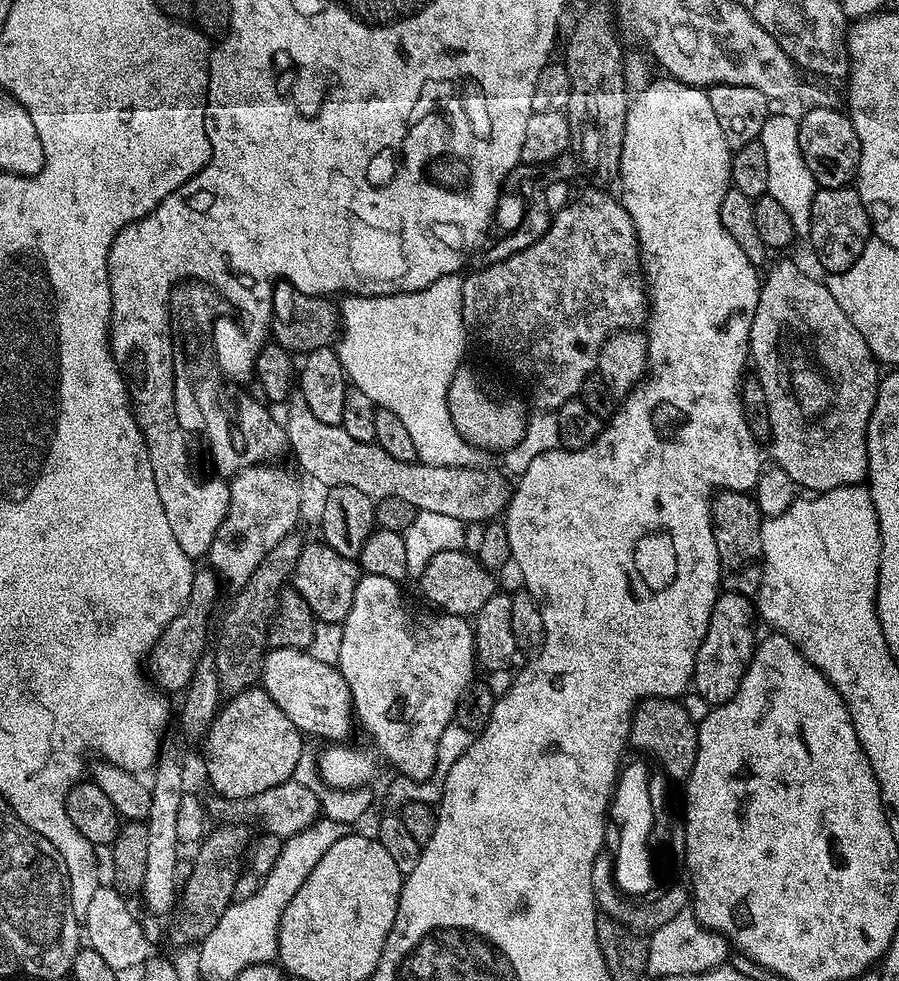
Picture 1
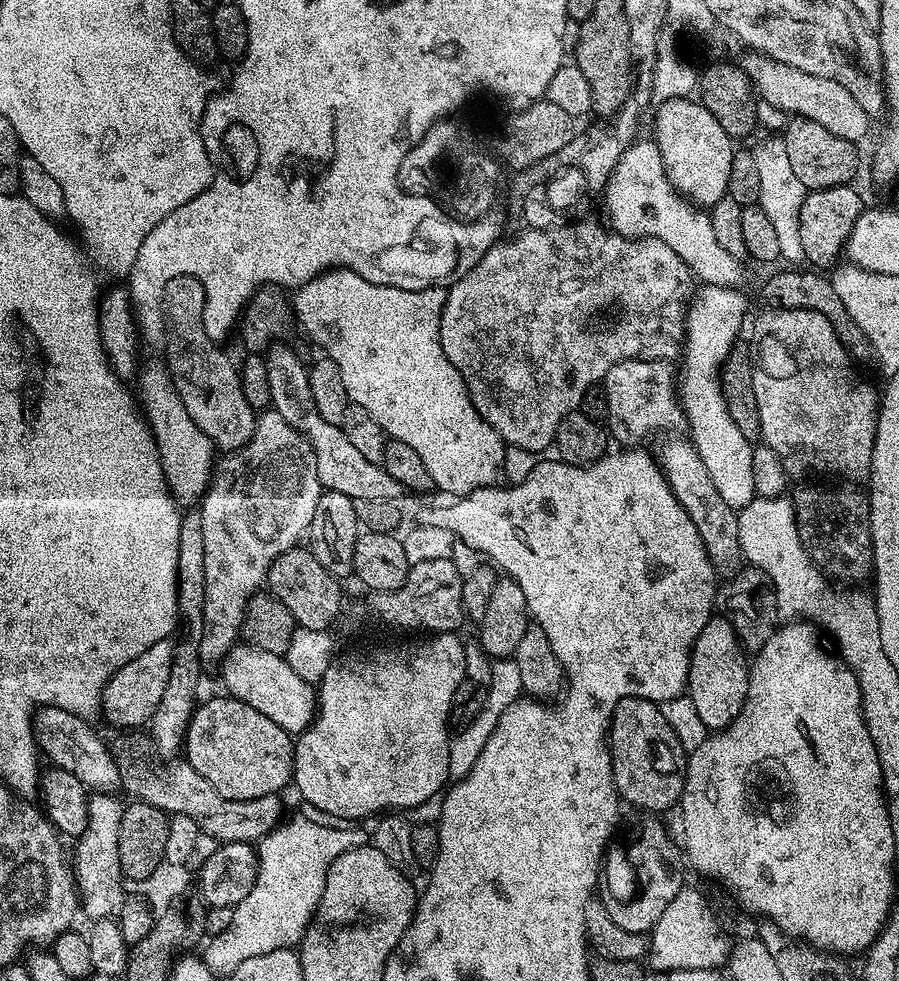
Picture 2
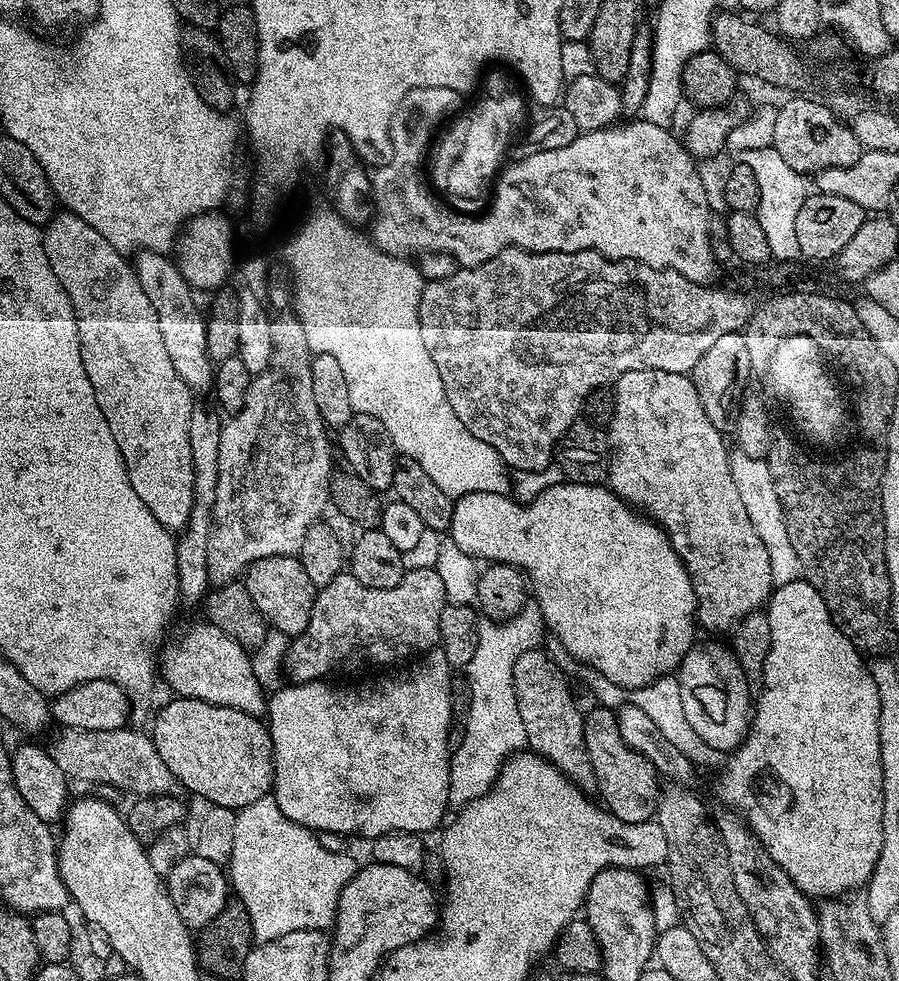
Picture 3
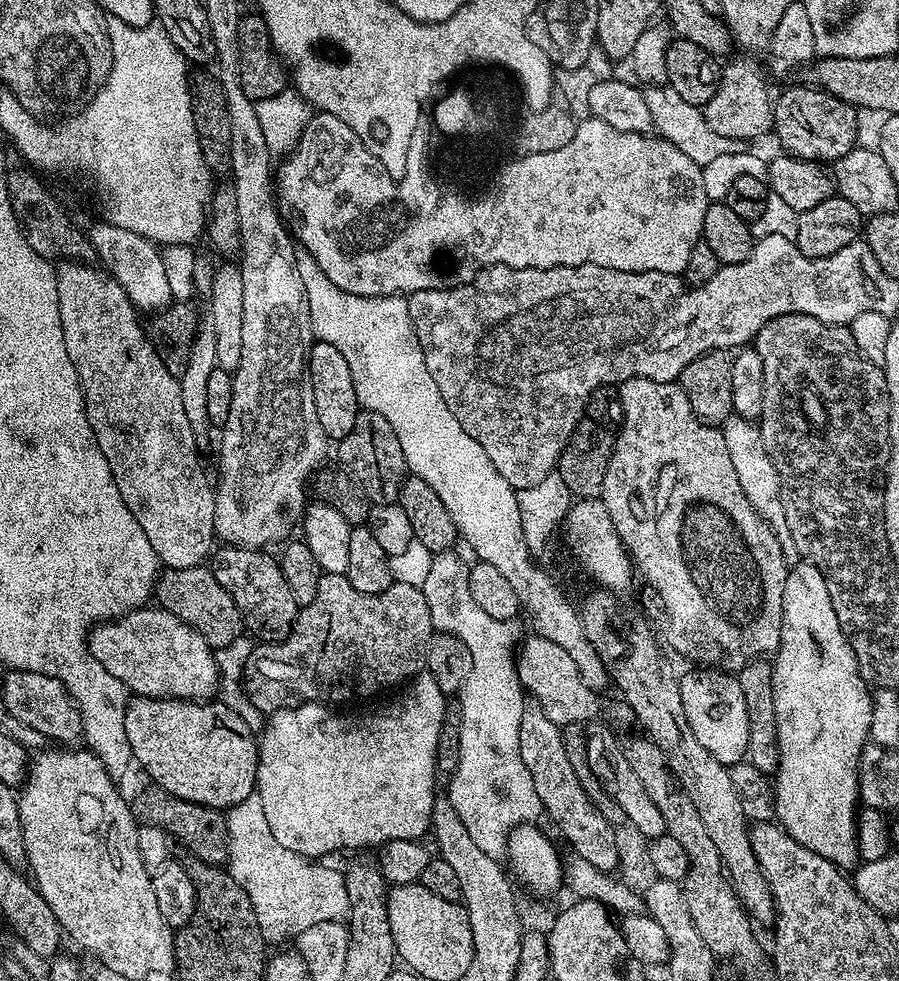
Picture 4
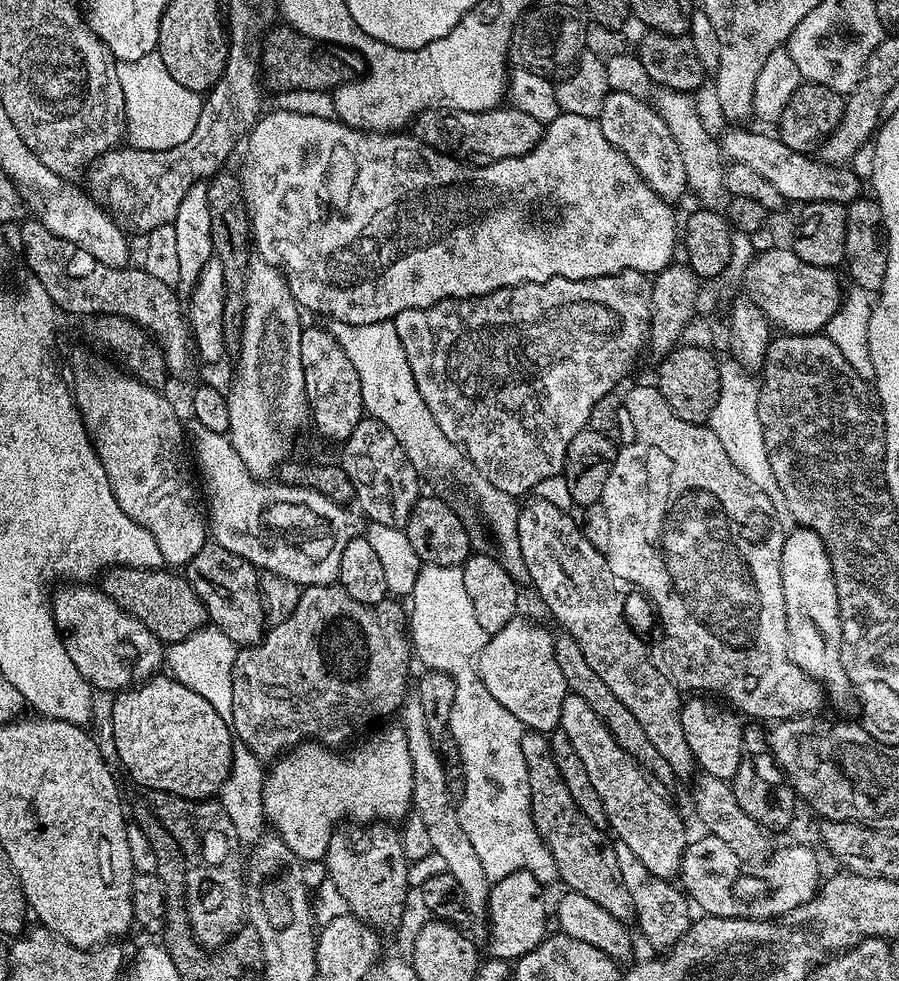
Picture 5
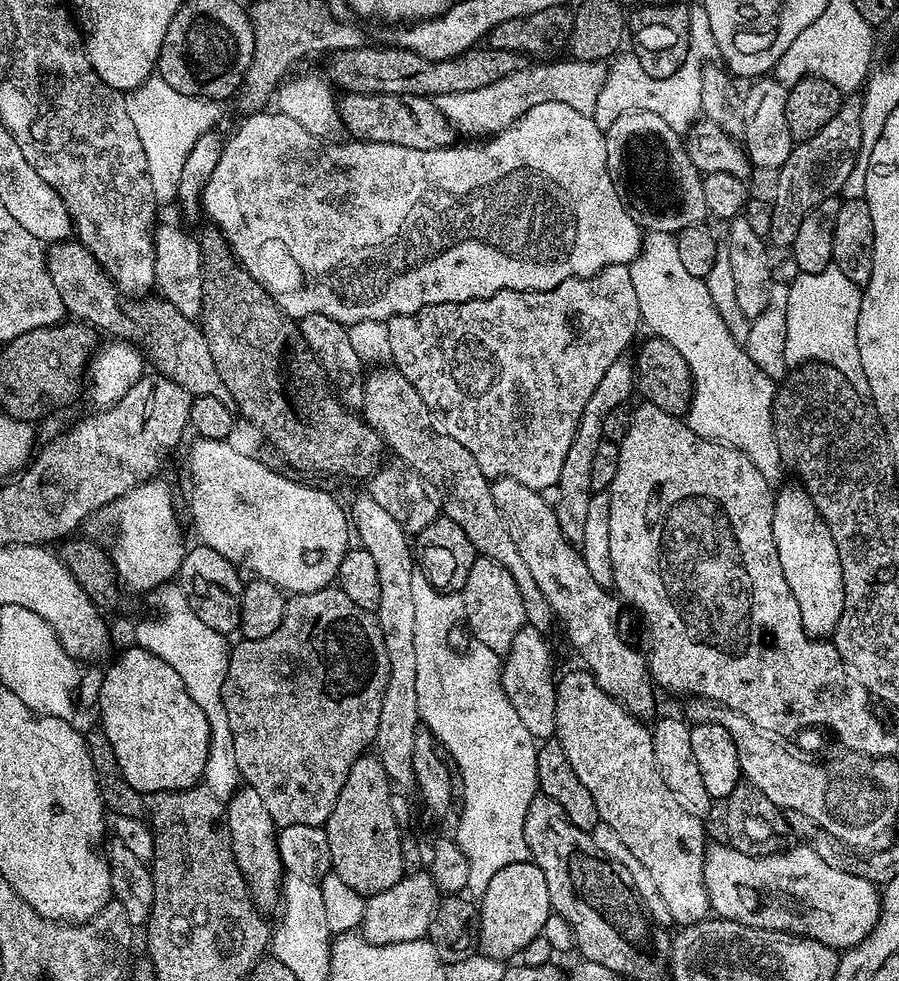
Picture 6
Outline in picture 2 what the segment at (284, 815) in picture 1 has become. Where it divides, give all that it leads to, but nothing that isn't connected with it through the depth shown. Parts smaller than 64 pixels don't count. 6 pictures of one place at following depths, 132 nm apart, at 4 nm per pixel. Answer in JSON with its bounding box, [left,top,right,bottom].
[114,740,283,843]

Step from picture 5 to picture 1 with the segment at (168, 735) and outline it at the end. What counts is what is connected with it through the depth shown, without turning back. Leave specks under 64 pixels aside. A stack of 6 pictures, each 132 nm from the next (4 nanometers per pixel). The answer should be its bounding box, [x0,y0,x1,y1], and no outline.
[202,686,306,799]

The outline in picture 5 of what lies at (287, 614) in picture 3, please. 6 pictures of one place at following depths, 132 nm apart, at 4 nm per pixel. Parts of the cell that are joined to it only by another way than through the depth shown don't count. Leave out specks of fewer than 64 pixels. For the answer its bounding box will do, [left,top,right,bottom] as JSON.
[186,542,266,646]

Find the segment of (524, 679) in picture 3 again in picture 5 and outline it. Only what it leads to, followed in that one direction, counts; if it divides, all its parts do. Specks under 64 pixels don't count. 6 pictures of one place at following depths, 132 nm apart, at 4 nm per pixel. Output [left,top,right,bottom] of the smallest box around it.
[522,731,636,922]

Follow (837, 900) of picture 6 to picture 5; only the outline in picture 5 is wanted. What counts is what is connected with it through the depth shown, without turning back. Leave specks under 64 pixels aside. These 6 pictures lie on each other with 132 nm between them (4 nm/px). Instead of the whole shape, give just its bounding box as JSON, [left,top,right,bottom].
[678,834,822,920]

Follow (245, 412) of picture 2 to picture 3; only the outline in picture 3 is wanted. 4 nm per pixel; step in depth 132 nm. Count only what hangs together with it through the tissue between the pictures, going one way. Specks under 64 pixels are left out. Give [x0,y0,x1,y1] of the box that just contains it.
[136,252,214,394]

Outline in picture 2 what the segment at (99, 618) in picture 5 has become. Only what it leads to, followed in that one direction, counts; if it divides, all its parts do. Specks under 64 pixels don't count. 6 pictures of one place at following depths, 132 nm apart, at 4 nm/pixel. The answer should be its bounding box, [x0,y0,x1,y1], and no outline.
[222,642,318,734]

